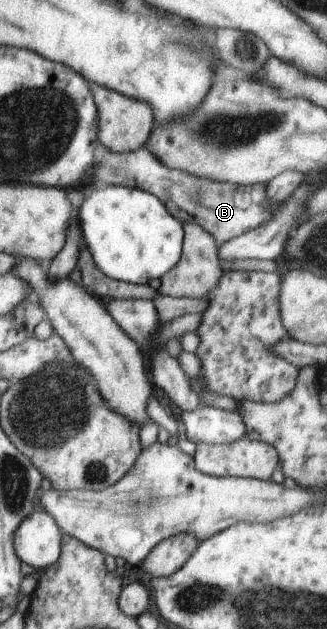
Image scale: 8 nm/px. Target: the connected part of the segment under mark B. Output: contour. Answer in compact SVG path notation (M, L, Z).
M145 146L124 153L110 150L99 160L96 170L93 172L88 176L90 182L105 180L111 185L139 187L141 190L156 195L182 224L196 222L209 231L209 234L212 234L219 243L219 247L222 247L224 242L229 239L238 237L267 222L281 204L268 202L266 198L267 184L237 186L173 170L166 167Z

